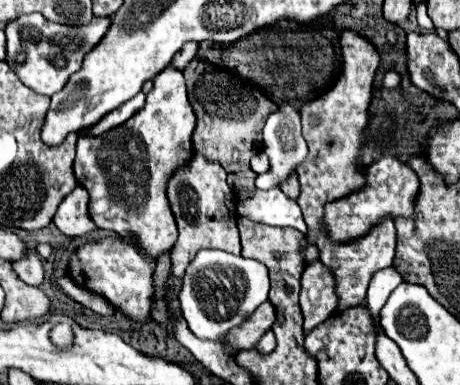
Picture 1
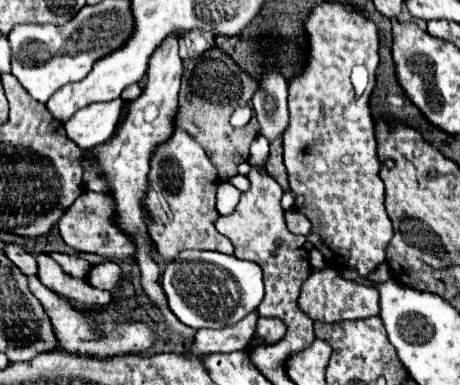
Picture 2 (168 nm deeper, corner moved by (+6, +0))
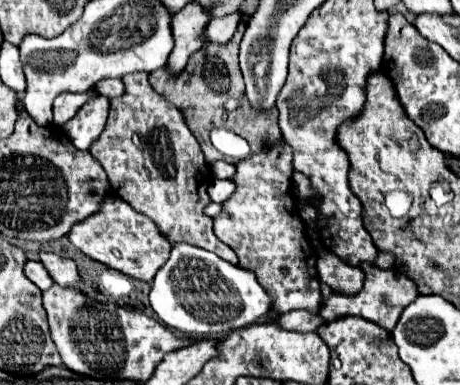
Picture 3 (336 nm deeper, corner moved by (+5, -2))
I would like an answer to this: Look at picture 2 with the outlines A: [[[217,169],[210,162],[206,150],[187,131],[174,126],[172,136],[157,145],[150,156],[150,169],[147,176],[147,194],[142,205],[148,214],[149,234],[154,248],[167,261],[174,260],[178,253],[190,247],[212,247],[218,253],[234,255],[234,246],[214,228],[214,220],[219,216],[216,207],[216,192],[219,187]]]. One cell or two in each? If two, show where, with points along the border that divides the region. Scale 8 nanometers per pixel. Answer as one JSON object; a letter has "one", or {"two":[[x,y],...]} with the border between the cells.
{"A":"one"}

